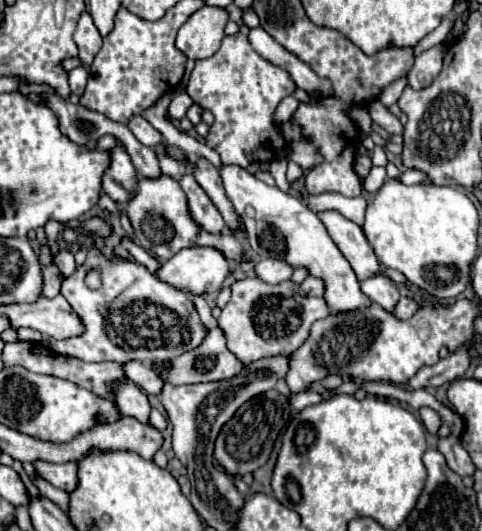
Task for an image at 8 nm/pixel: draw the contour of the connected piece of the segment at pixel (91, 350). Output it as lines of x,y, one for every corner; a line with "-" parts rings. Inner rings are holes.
96,245
88,249
86,261
70,277
64,277
62,295
82,319
84,333
60,341
46,337
46,341
50,351
82,361
166,361
196,349
208,333
186,293
160,281
132,259
106,257
-
90,267
102,269
100,289
88,289
84,283

